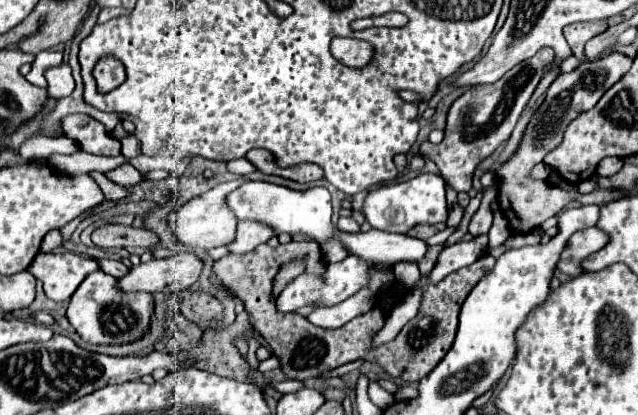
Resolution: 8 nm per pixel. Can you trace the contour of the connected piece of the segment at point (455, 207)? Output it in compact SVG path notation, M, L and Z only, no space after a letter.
M447 187L447 195L449 195L449 219L447 219L447 225L459 225L463 215L465 215L465 209L457 203L457 193Z

